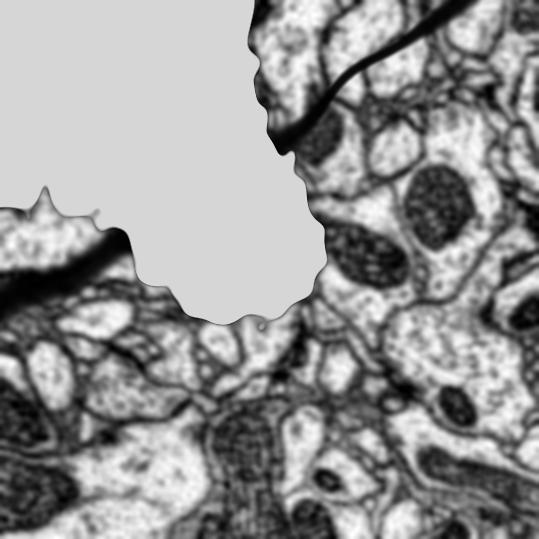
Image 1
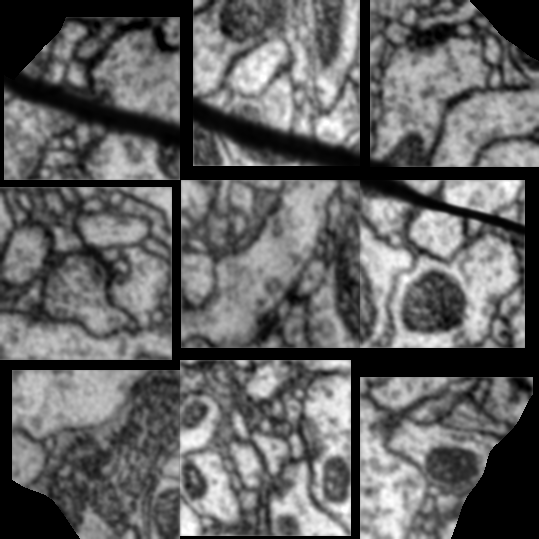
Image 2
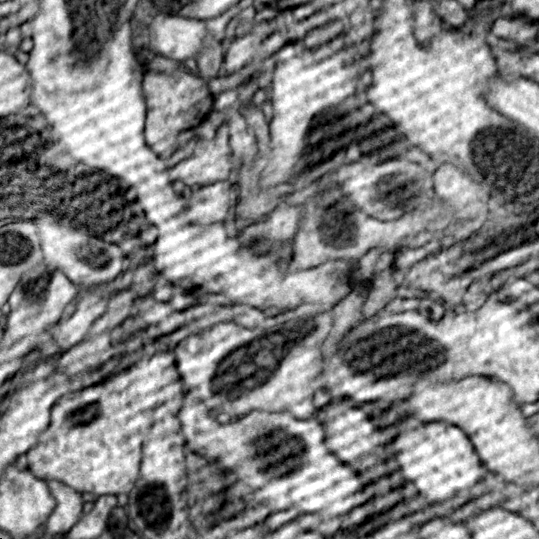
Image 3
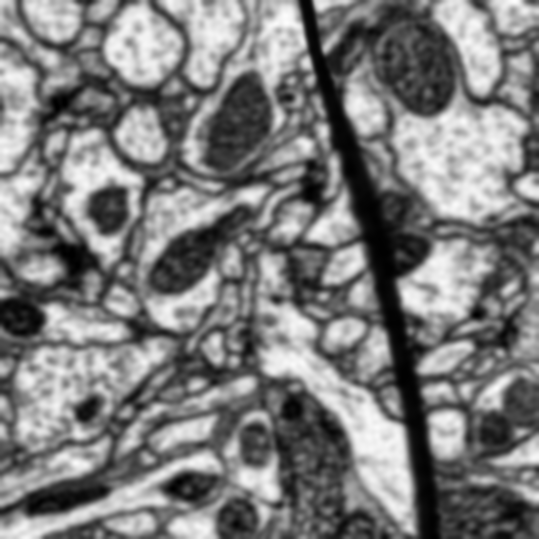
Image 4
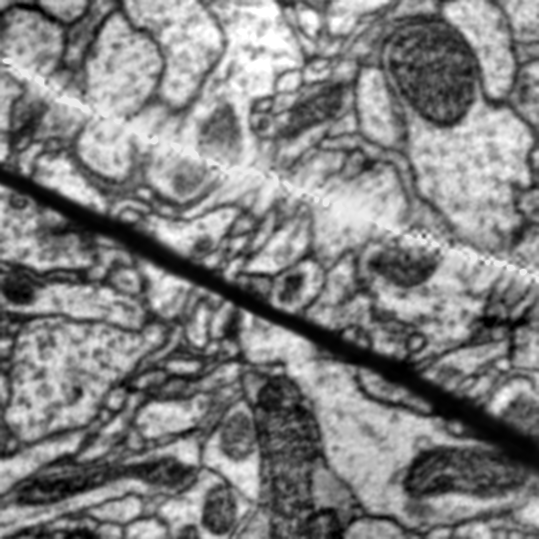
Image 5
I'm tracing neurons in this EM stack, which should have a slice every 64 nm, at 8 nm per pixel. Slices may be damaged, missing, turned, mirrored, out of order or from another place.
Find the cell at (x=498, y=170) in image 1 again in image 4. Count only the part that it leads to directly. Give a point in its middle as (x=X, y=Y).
(x=54, y=145)

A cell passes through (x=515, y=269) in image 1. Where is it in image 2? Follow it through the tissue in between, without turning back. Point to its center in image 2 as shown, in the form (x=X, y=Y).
(x=465, y=415)

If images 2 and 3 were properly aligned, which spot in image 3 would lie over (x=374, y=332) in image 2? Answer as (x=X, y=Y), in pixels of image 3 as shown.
(x=225, y=406)

